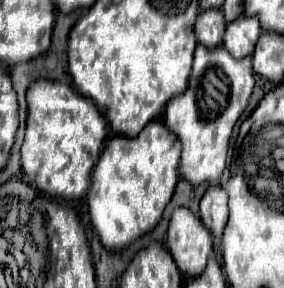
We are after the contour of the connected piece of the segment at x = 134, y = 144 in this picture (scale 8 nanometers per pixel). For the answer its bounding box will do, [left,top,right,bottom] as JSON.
[88,119,180,249]

